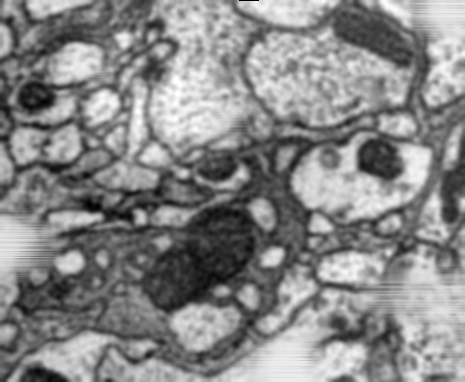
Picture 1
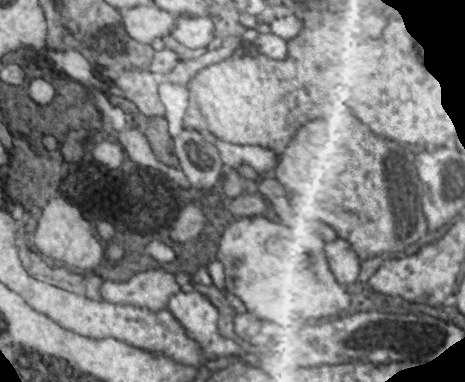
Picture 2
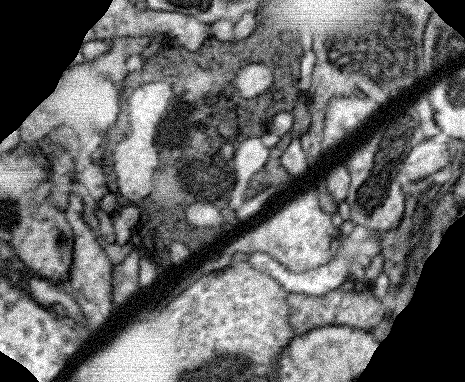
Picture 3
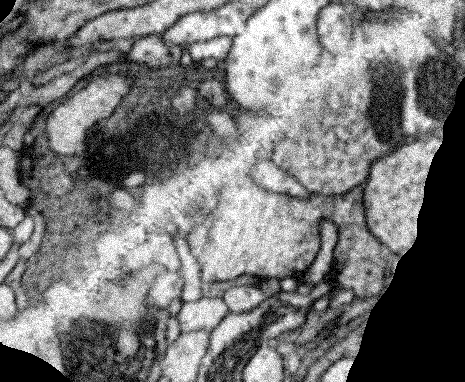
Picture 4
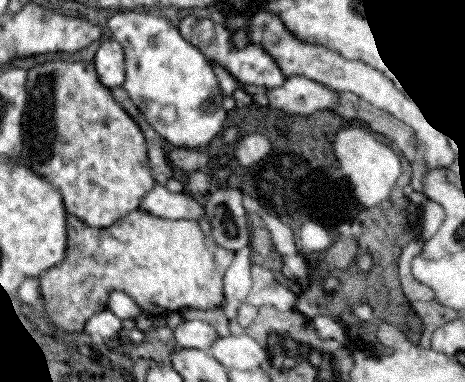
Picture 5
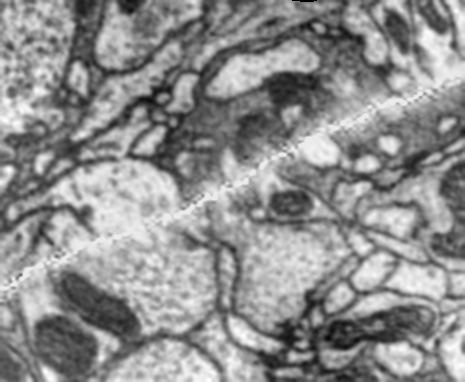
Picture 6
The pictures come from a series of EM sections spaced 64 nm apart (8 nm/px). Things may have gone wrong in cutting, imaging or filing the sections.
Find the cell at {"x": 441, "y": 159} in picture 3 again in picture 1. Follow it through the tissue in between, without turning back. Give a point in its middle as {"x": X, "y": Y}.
{"x": 75, "y": 62}

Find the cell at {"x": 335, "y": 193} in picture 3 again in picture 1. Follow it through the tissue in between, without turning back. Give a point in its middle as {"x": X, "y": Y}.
{"x": 101, "y": 106}

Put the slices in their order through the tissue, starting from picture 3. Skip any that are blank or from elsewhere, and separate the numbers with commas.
3, 6, 4, 5, 2, 1

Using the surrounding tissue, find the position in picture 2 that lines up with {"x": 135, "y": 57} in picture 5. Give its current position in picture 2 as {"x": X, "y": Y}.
{"x": 317, "y": 274}

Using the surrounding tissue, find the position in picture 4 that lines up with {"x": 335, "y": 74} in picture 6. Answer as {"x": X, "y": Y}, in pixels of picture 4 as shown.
{"x": 57, "y": 171}

